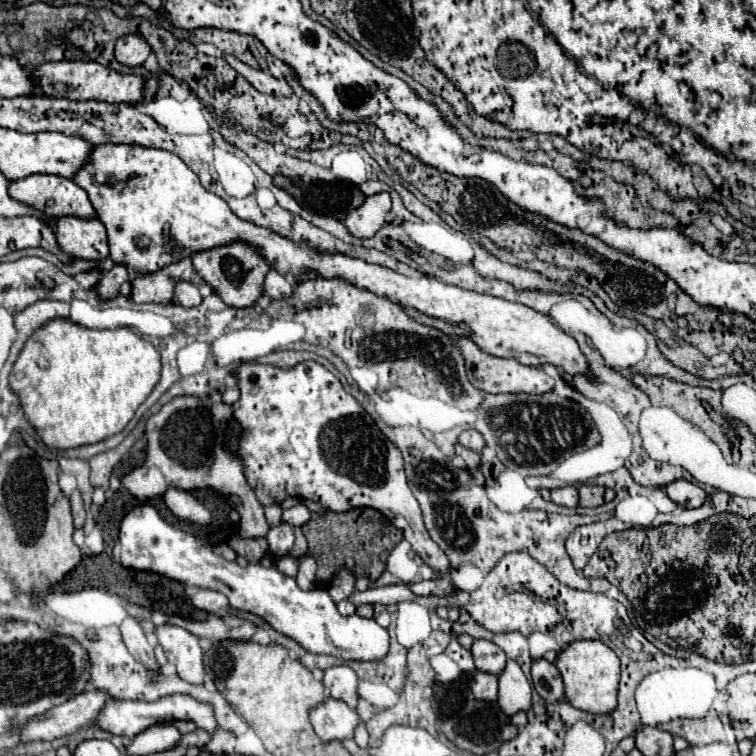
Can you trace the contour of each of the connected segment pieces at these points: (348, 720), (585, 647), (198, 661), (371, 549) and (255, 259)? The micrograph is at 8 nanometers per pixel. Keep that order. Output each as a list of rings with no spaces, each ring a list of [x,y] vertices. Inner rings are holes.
[[[327,697],[323,705],[317,705],[315,709],[311,709],[309,715],[315,727],[315,733],[321,737],[325,745],[335,739],[341,741],[341,739],[353,737],[353,729],[361,721],[355,709],[351,709],[343,701],[335,701],[333,697]]]
[[[591,639],[573,641],[563,651],[557,653],[555,665],[563,677],[565,699],[573,707],[597,715],[615,709],[617,683],[619,683],[619,657],[607,645],[603,645],[603,641],[591,641]]]
[[[169,623],[155,627],[155,635],[167,655],[167,661],[175,665],[177,675],[187,683],[203,683],[203,649],[199,647],[199,639],[193,633],[189,633],[187,629],[177,627],[177,625],[169,625]]]
[[[353,509],[347,513],[335,513],[327,511],[325,517],[313,515],[305,525],[303,533],[309,541],[309,555],[317,559],[317,585],[327,587],[333,573],[341,567],[341,563],[351,569],[357,577],[367,575],[371,581],[375,581],[383,569],[387,555],[393,551],[393,547],[403,539],[403,531],[397,529],[385,515],[381,515],[375,509]]]
[[[233,241],[231,245],[219,245],[215,249],[205,249],[203,253],[191,255],[197,273],[219,293],[219,297],[231,307],[249,307],[263,293],[263,279],[269,271],[267,261],[251,249],[251,245],[243,245],[243,241]]]

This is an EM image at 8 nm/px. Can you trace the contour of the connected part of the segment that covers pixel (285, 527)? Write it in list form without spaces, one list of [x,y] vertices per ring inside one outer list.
[[[279,523],[275,527],[269,527],[267,543],[269,543],[273,557],[287,555],[287,551],[293,547],[293,541],[295,541],[295,535],[293,535],[293,527],[289,523]]]

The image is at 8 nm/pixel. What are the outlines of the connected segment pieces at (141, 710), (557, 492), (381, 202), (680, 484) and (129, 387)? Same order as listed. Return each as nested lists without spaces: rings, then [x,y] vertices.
[[[167,695],[167,697],[161,697],[153,703],[149,701],[109,701],[101,715],[97,717],[97,725],[113,735],[123,735],[123,737],[135,737],[139,735],[141,731],[145,731],[147,727],[151,725],[157,725],[157,723],[165,723],[165,721],[193,721],[197,727],[213,733],[217,729],[217,719],[215,719],[215,711],[213,711],[213,705],[209,703],[203,703],[191,695]]]
[[[573,485],[561,487],[561,489],[553,489],[551,491],[551,501],[559,503],[559,505],[565,505],[565,507],[577,507],[579,505],[579,491]]]
[[[377,193],[365,199],[365,203],[353,209],[345,217],[345,227],[359,239],[373,237],[385,223],[391,211],[391,197],[389,193]]]
[[[685,479],[669,483],[669,485],[665,487],[665,493],[667,493],[673,501],[677,501],[679,505],[685,505],[685,507],[689,507],[689,509],[701,507],[701,505],[705,503],[705,499],[707,499],[707,493],[703,491],[701,485],[691,483],[691,481],[685,481]]]
[[[67,317],[39,327],[21,349],[9,385],[19,395],[25,417],[55,449],[81,447],[121,433],[137,407],[151,395],[161,375],[159,351],[127,327],[89,329]]]

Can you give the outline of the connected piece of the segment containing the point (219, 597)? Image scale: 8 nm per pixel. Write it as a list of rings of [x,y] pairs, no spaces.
[[[199,589],[191,597],[191,603],[197,609],[205,609],[205,611],[221,615],[221,617],[229,613],[229,601],[227,601],[227,597],[223,593],[219,593],[219,591],[213,591],[213,589]]]

